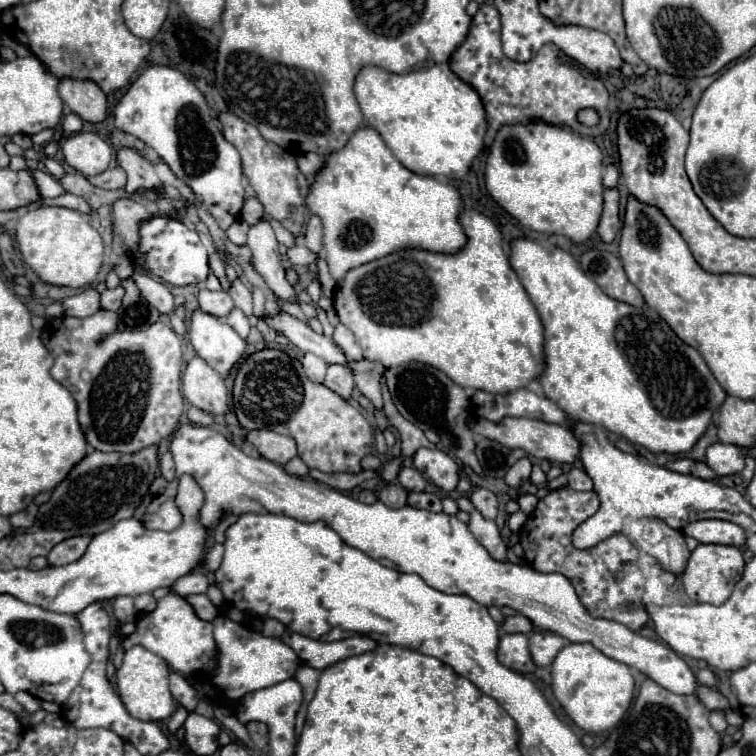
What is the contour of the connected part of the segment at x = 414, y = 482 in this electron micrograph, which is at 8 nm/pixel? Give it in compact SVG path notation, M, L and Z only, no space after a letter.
M402 468L400 474L398 474L398 482L406 488L406 490L416 490L416 492L422 492L424 486L426 486L426 480L424 476L416 470L416 468Z

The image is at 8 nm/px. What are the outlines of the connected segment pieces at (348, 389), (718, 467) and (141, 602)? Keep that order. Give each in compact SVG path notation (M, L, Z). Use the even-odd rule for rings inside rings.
M332 364L332 366L328 366L328 374L326 374L326 380L324 380L324 386L334 390L344 400L350 400L352 398L352 390L354 390L354 378L344 366Z
M716 442L706 450L706 464L720 476L738 474L744 468L744 454L734 444Z
M140 594L134 598L134 608L140 614L150 614L156 608L156 598L152 594Z

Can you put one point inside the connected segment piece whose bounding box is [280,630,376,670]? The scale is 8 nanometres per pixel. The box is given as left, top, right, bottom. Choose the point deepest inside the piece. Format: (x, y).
(319, 655)

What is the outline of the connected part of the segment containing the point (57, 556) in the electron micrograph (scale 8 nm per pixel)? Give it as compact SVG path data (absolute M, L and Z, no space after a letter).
M76 536L76 538L68 538L60 544L56 544L50 554L48 554L48 564L50 566L64 566L70 562L76 562L88 548L92 538L88 536Z

